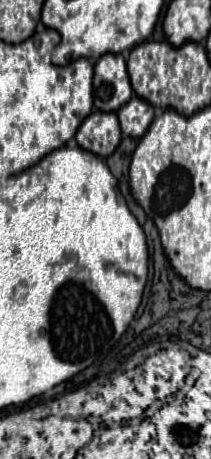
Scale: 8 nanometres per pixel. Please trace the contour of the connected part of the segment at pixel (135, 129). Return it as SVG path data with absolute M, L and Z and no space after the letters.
M135 95L129 103L125 103L117 111L117 117L121 121L123 135L133 137L133 139L141 139L155 117L155 109L151 103L147 103L145 99Z

